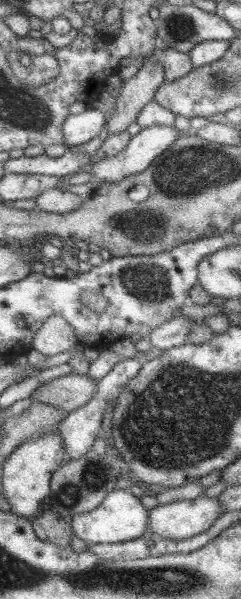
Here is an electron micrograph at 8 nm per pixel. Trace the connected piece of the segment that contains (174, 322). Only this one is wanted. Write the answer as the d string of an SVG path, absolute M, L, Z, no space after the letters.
M175 316L171 320L154 328L147 336L152 347L159 350L167 350L173 346L187 343L187 335L190 332L191 319L185 316Z

